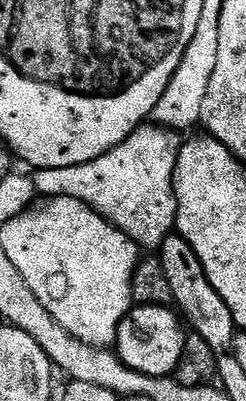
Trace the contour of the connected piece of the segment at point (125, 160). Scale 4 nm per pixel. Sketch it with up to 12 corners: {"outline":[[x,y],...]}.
{"outline":[[145,124],[93,162],[36,170],[141,248],[176,228],[182,138]]}

